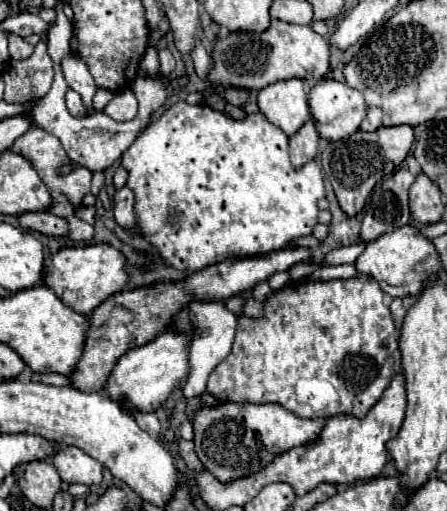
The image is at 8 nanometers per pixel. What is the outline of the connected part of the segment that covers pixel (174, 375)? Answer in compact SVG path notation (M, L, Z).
M164 332L152 342L140 348L132 348L132 352L126 352L114 364L104 384L104 394L110 400L120 402L132 416L136 412L156 412L156 408L160 408L160 404L170 396L170 392L188 376L188 346L188 336Z

